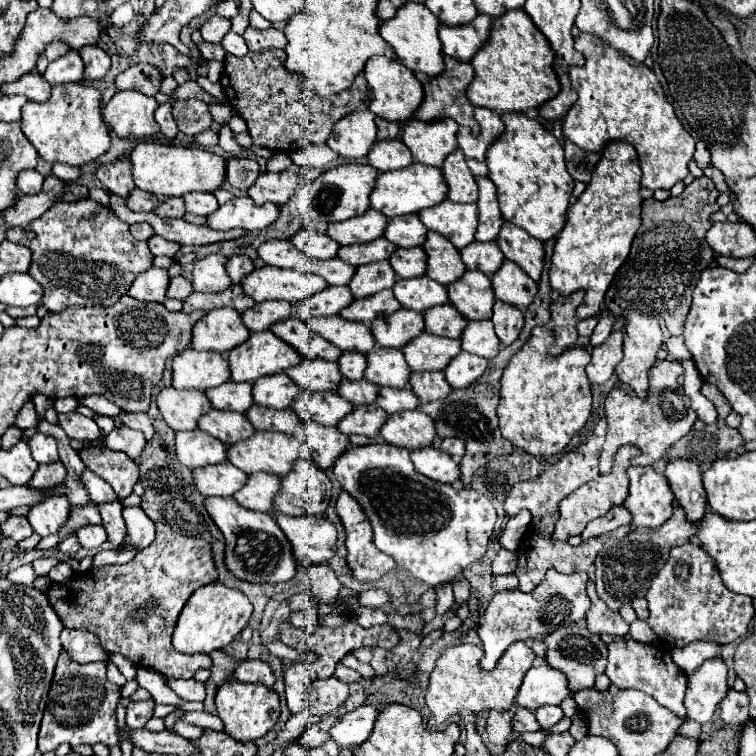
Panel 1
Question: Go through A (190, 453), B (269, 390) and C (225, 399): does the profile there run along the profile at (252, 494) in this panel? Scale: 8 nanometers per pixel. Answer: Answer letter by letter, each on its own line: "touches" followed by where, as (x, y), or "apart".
A: apart
B: apart
C: apart

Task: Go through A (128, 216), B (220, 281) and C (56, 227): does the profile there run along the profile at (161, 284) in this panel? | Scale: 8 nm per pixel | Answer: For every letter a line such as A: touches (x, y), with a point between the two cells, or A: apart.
A: apart
B: apart
C: touches (136, 277)

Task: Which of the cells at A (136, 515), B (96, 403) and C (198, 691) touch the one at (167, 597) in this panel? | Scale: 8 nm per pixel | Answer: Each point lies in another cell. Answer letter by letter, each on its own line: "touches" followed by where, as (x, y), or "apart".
A: touches (152, 539)
B: apart
C: touches (179, 678)

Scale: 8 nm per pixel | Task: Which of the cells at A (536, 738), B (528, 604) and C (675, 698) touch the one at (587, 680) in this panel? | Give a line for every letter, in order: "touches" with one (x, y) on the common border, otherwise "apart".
A: apart
B: touches (558, 628)
C: touches (607, 658)

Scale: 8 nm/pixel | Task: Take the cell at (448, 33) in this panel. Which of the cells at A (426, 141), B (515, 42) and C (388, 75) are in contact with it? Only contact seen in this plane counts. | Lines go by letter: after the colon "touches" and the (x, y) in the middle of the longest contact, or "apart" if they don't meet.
A: apart
B: touches (485, 42)
C: apart

